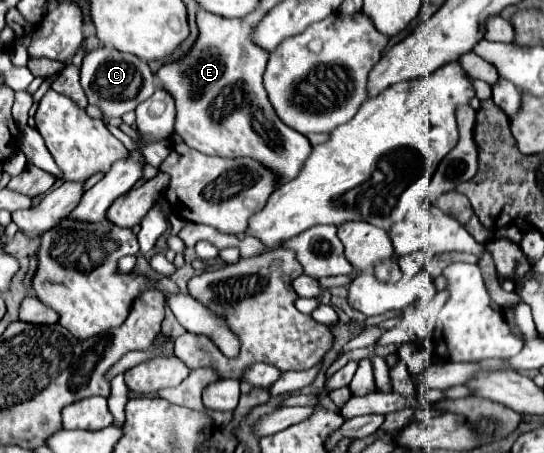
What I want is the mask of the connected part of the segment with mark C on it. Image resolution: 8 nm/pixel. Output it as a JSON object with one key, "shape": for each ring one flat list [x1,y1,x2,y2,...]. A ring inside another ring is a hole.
{"shape":[[97,47,83,57,81,87,87,95,87,101,101,109,103,123,107,125,109,119,121,117,123,113,133,111,141,101,145,101,153,95,155,75,151,73,149,65,143,63,135,55,121,53,121,51,111,49,111,47]]}

